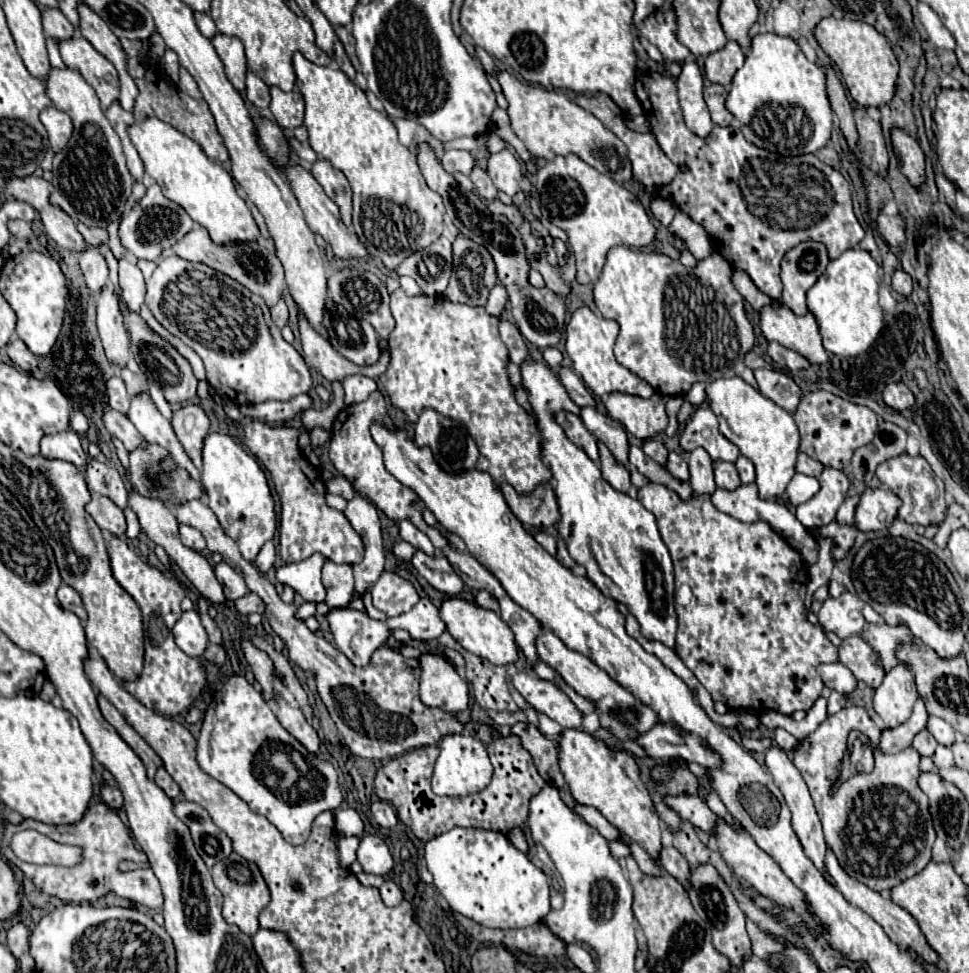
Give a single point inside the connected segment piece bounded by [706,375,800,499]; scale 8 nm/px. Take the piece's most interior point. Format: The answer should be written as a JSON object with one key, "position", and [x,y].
{"position":[764,432]}

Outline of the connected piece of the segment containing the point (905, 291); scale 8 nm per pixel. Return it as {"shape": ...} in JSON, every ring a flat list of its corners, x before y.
{"shape":[[896,269,894,275,892,275,892,287,894,291,898,291,900,295,910,295,912,293,912,277,902,271,902,269]]}

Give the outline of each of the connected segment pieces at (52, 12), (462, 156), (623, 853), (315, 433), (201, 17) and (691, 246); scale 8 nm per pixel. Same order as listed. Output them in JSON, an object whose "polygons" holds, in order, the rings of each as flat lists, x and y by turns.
{"polygons":[[[46,9,42,13,42,25,44,25,46,37,52,37,56,41,72,39,76,33,76,27,62,15,60,9]],[[448,149,444,153,444,157,442,157,442,165,444,165,444,169,448,173,460,171,460,173,466,173,468,175,472,171,474,163,476,161,474,161,472,153,470,151,464,151,464,149]],[[620,835,620,839,610,841,610,851,612,851,612,855,614,855,616,859,620,859,620,857,628,857,628,855,630,855,630,845,628,845,626,837]],[[316,427,316,429,310,431,310,439,312,439,314,447,320,447,320,445,324,445,324,443,330,441,330,431,326,431,322,427]],[[194,13,194,17,196,17,196,25,198,25,200,33,202,33,204,37,208,37,208,39,214,39,214,35,218,33,214,21,212,21,208,15,204,15,204,13]],[[676,211,674,221,670,223,670,233,680,237,686,243,686,249,696,257,696,259,704,259,712,253,710,247,710,239,706,235,706,231,702,229,702,225,698,225,696,221,692,221,684,211]]]}

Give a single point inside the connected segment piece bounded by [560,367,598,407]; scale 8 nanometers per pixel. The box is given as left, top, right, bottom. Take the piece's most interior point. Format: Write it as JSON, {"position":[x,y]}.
{"position":[576,390]}

